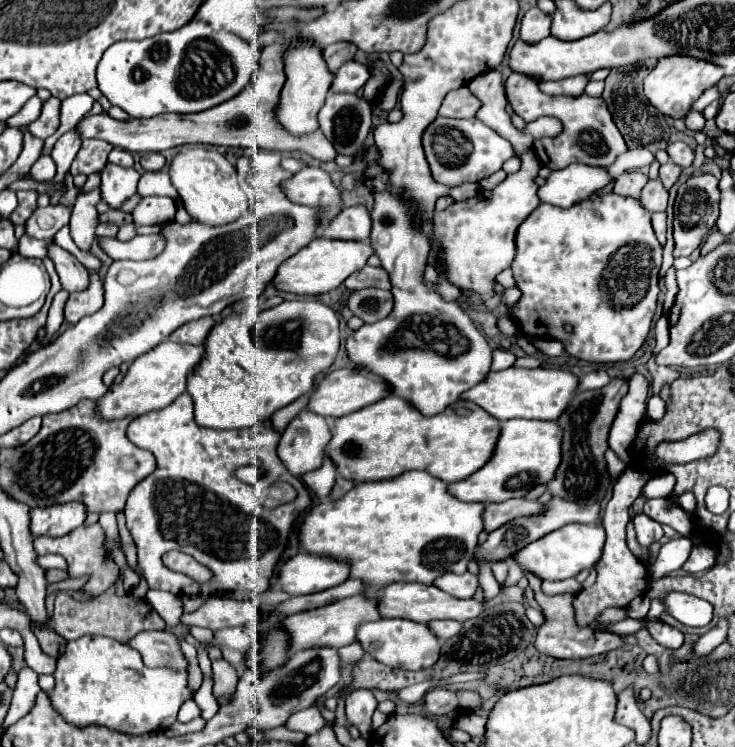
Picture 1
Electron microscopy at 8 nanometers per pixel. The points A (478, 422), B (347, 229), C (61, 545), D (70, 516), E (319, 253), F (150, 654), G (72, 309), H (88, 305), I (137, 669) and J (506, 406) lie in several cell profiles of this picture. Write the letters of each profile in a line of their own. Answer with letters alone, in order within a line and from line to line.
A
B
C
D
E
F
G H
I
J

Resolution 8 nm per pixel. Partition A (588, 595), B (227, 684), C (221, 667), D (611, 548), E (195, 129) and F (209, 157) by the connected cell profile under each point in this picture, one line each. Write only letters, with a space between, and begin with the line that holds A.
A D
B C
E
F

